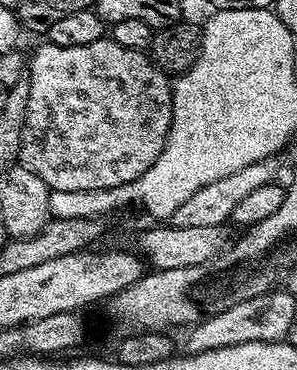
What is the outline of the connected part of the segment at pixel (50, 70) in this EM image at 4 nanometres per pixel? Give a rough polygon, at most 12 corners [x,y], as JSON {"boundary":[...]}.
{"boundary":[[104,36],[29,58],[19,162],[49,189],[137,180],[172,83]]}

